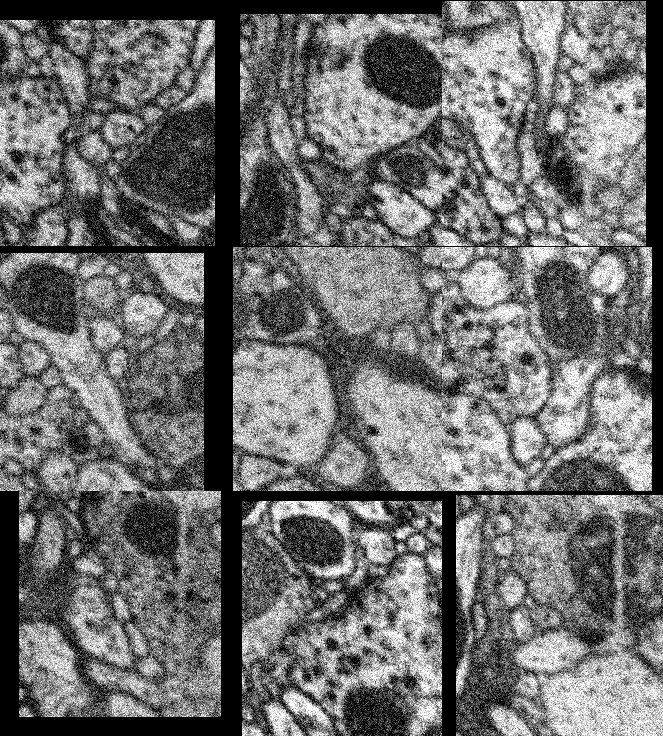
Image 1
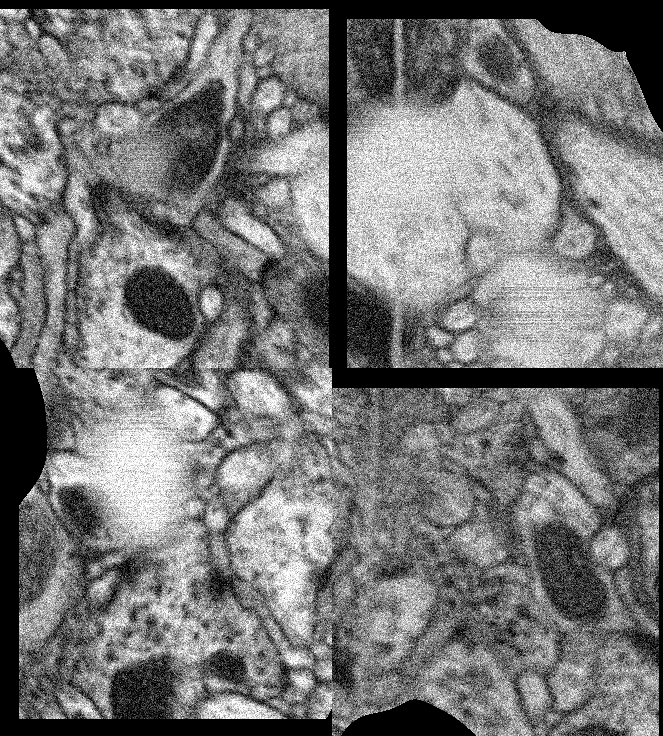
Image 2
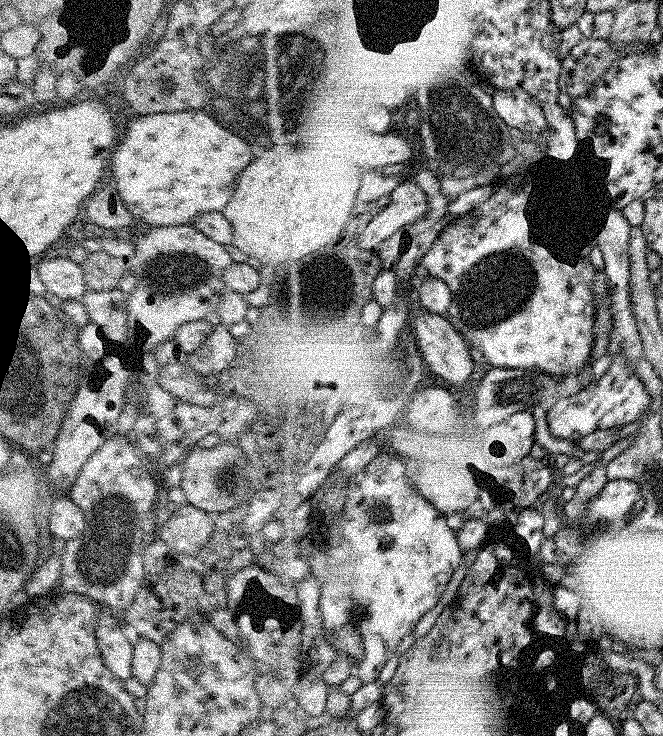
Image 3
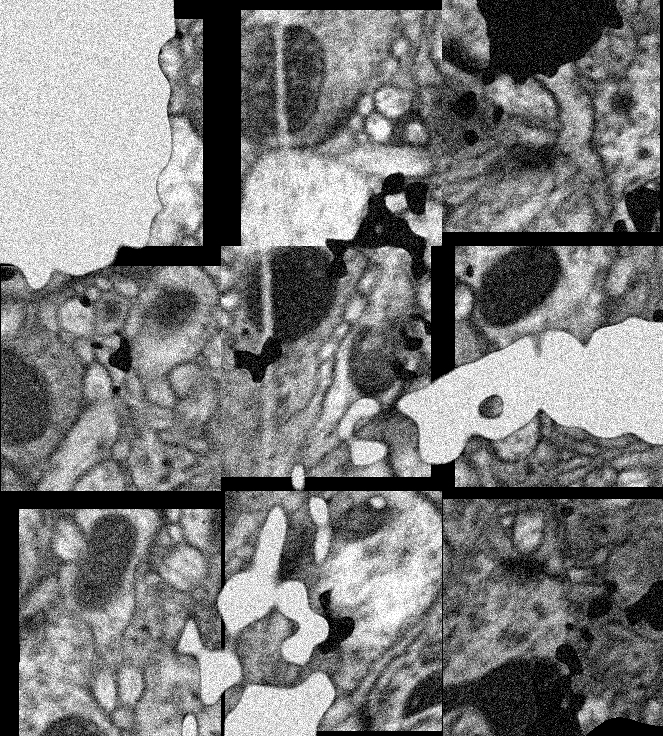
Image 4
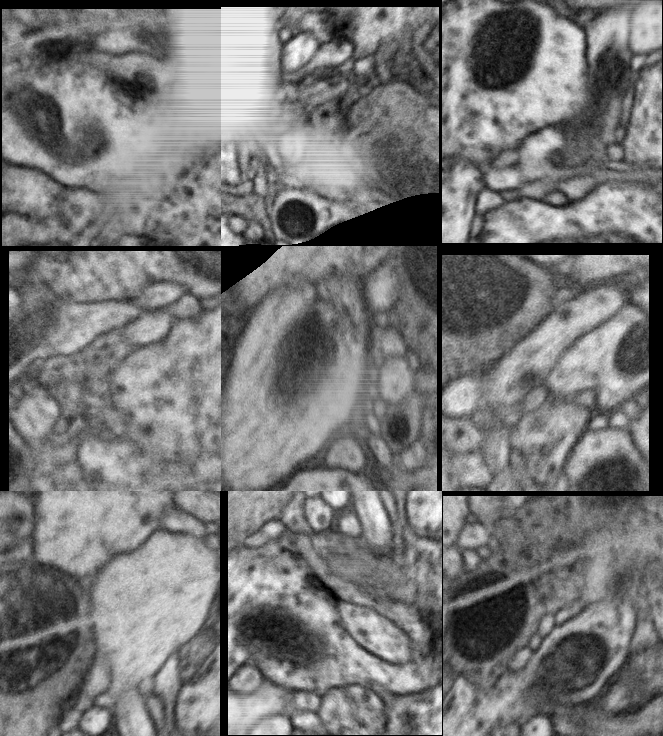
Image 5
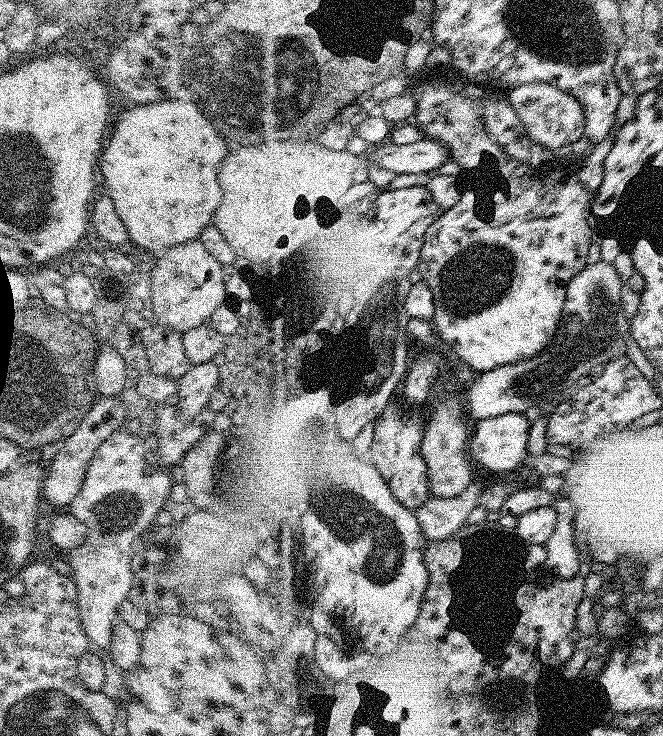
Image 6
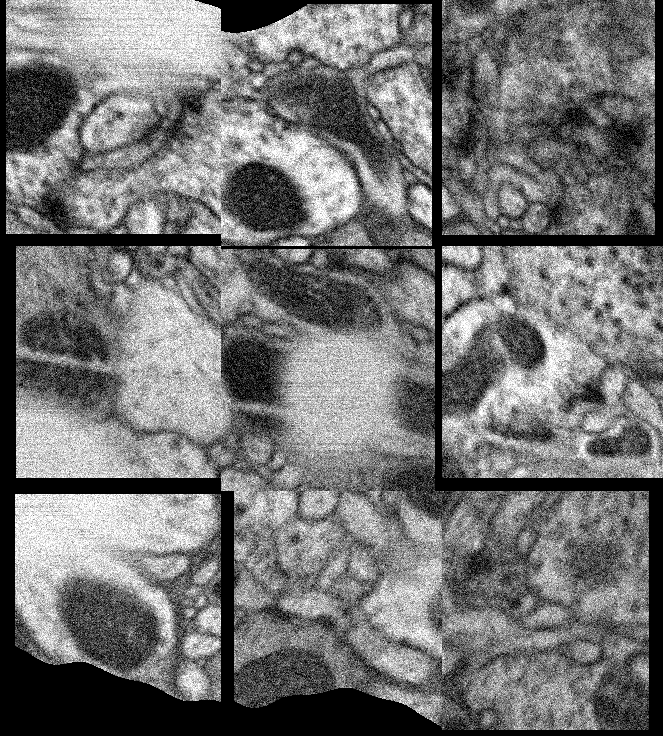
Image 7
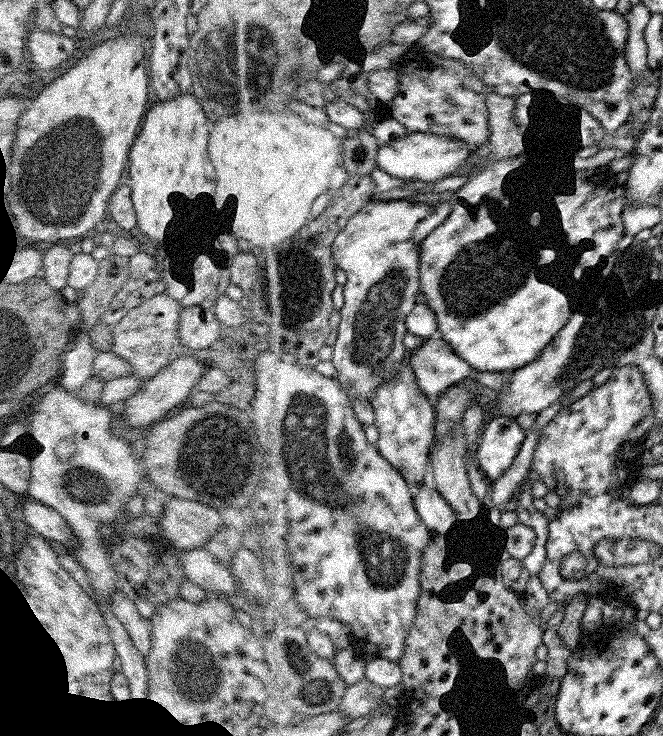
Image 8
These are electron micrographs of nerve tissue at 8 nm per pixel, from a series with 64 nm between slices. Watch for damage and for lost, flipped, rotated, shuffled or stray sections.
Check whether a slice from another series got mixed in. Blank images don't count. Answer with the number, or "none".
none

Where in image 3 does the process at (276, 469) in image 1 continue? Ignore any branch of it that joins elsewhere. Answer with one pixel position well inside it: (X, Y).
(210, 225)

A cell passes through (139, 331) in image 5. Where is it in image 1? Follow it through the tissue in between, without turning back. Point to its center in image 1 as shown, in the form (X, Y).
(529, 439)

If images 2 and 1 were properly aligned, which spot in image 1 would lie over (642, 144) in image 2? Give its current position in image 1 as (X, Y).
(427, 366)

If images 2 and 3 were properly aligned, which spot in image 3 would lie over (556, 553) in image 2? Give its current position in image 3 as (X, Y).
(115, 524)

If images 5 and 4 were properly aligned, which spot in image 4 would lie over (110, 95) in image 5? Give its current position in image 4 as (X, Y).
(342, 603)

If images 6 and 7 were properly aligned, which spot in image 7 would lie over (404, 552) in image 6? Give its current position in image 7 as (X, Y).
(518, 314)

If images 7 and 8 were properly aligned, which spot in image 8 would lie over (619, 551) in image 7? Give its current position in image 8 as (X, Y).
(207, 699)

